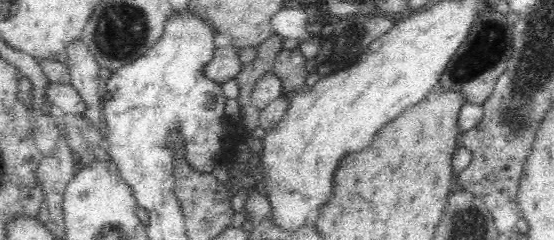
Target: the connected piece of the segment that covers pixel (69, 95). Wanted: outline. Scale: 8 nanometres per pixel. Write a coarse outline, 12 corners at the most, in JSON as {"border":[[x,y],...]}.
{"border":[[69,81],[50,83],[46,103],[73,119],[86,109]]}

